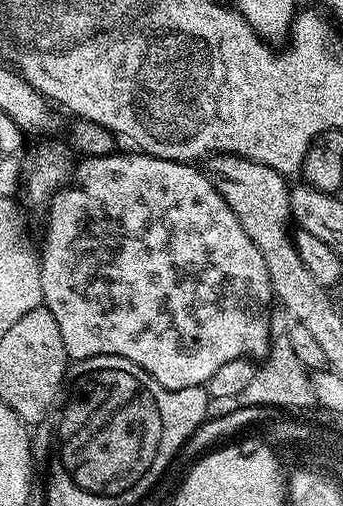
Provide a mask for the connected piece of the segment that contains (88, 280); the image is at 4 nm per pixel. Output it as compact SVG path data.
M113 152L100 157L83 157L77 166L75 163L71 181L61 185L46 206L48 227L44 230L44 243L40 248L38 246L44 297L42 305L51 312L54 320L58 320L58 328L62 331L62 344L69 359L122 356L138 364L138 368L142 368L150 376L154 376L154 380L158 380L162 388L171 390L204 386L210 376L214 376L214 372L218 372L218 368L222 368L222 364L228 363L229 360L263 359L268 352L268 320L273 309L271 306L274 306L274 295L270 276L266 272L266 260L262 260L262 252L258 252L254 240L246 236L242 224L238 224L238 216L230 212L230 204L222 200L203 169L195 170L195 165L155 158L152 154L131 153Z

